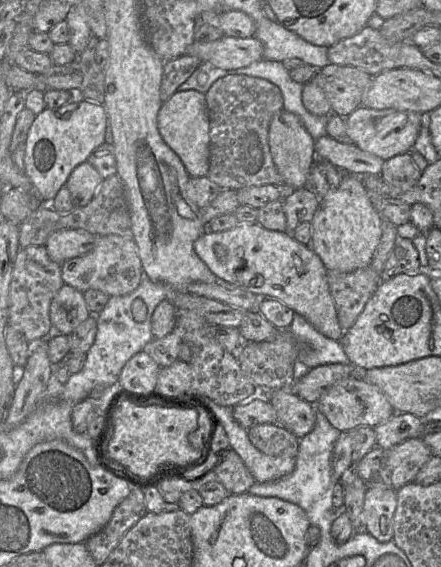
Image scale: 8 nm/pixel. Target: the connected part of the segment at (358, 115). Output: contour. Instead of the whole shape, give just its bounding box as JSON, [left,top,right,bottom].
[345,106,423,161]

